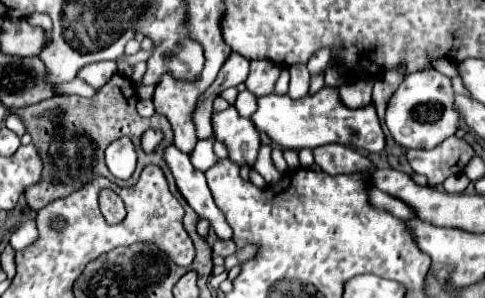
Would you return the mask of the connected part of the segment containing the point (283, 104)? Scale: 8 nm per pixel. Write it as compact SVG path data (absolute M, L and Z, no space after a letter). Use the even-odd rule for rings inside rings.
M321 88L317 94L301 100L293 100L289 96L269 94L257 100L259 108L251 116L257 130L263 130L277 146L303 150L303 148L317 148L325 144L343 144L353 146L365 152L383 152L385 150L385 134L381 130L375 104L363 106L357 110L345 108L339 100L337 88Z

